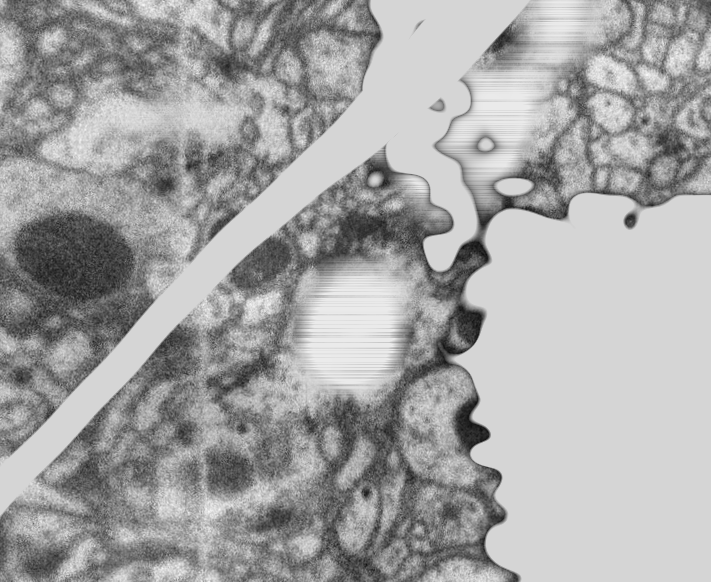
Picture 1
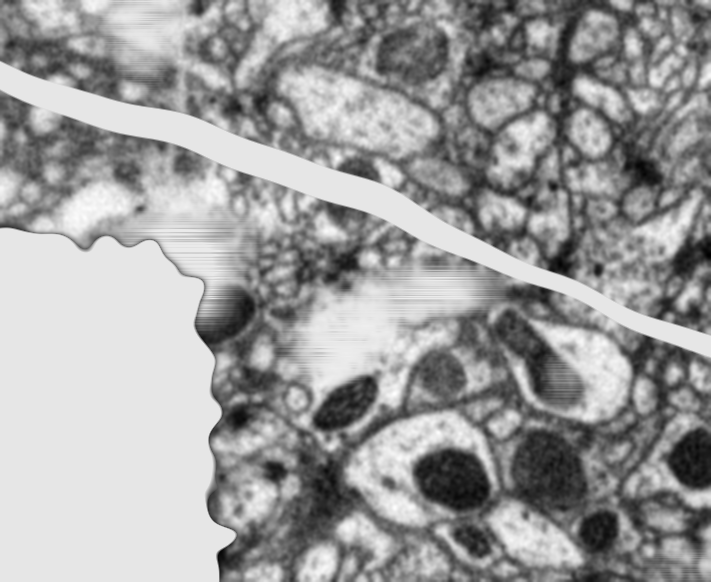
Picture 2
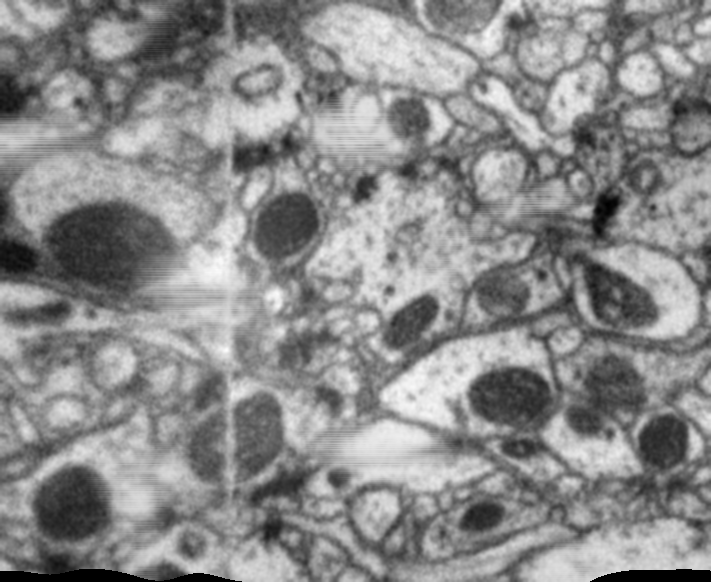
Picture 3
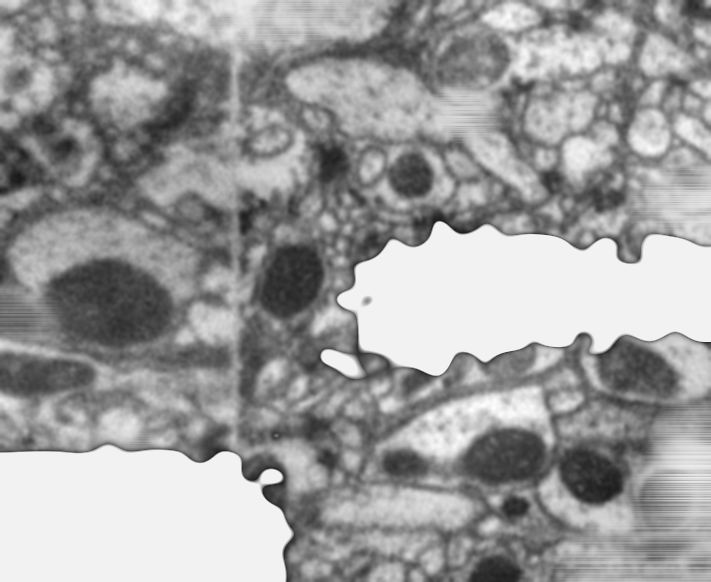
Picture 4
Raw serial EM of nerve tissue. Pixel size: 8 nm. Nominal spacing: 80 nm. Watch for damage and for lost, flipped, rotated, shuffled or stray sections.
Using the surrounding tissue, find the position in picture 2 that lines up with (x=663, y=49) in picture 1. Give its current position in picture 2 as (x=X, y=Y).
(x=643, y=64)

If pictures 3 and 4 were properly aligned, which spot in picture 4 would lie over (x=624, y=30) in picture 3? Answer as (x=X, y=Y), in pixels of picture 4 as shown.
(x=630, y=91)

